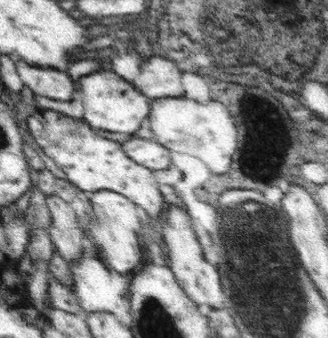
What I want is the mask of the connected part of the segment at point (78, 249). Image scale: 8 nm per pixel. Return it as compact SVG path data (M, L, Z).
M47 195L46 203L52 216L52 224L46 228L50 234L50 240L55 244L58 254L69 264L75 264L81 260L85 252L98 254L91 242L87 241L87 234L77 227L77 215L70 203L61 199L58 195Z

